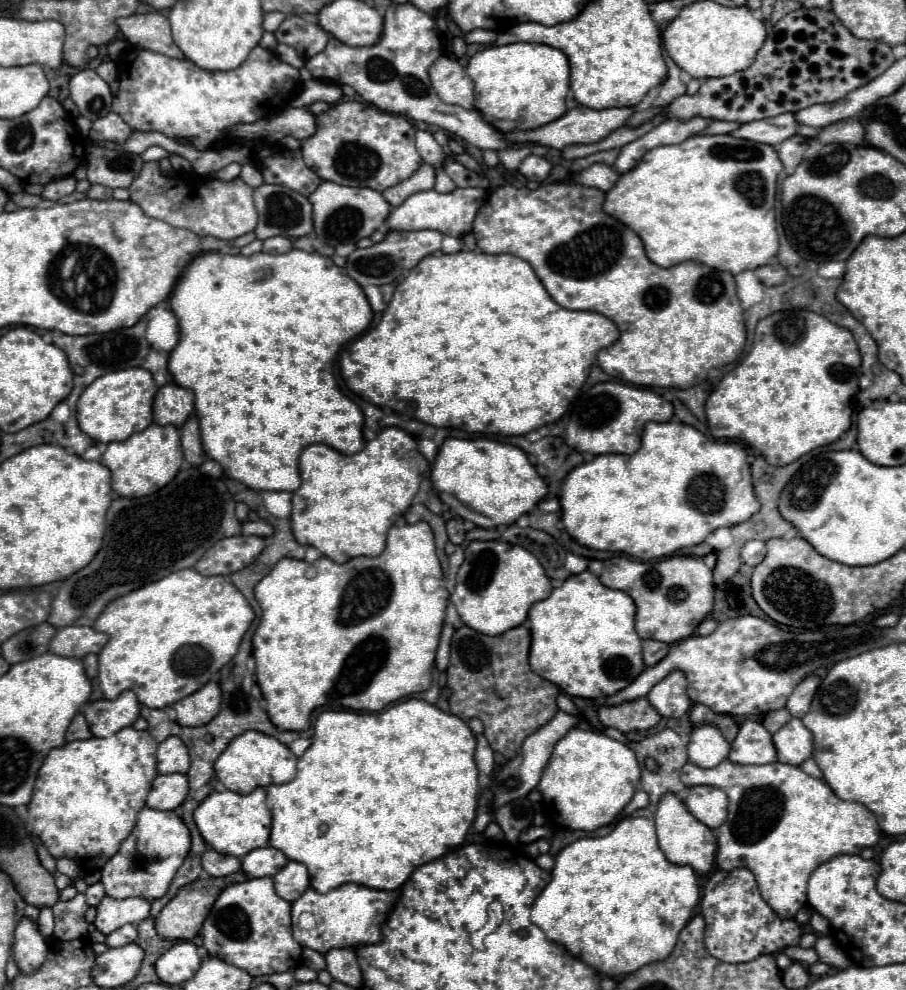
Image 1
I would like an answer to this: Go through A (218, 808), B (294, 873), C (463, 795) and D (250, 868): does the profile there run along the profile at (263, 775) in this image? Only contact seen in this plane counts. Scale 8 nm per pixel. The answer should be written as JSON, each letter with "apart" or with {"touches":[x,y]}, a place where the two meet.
{"A":{"touches":[247,793]},"B":"apart","C":{"touches":[290,780]},"D":"apart"}

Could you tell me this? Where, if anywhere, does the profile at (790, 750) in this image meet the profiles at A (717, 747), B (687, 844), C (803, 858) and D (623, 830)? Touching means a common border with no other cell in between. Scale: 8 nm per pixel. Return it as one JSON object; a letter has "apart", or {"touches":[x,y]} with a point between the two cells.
{"A":"apart","B":"apart","C":{"touches":[787,763]},"D":"apart"}

